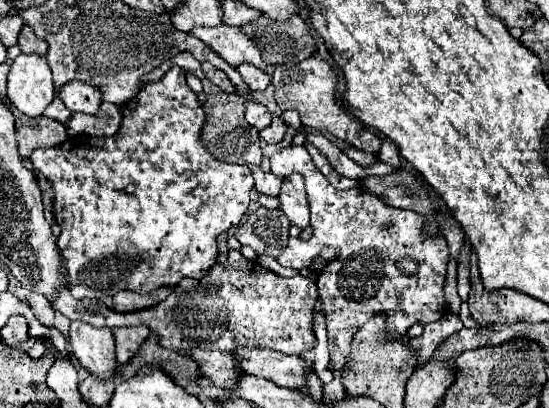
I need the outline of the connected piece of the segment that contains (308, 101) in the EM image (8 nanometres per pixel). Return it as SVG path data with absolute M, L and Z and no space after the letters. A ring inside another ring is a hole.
M311 56L303 62L297 64L281 64L275 66L273 72L273 86L275 86L275 102L281 110L297 110L301 116L301 124L307 128L315 128L319 132L329 132L335 138L345 140L347 144L363 150L363 152L371 152L377 154L381 148L381 138L367 128L365 124L361 124L359 120L353 120L337 102L335 102L335 88L337 88L337 78L335 72L331 70L331 66L317 58Z

